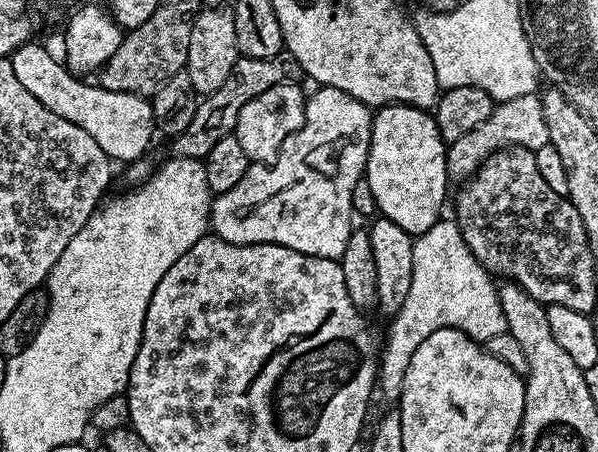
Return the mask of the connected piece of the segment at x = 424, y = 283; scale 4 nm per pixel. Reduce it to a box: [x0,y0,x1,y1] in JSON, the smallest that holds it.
[376,218,506,402]

